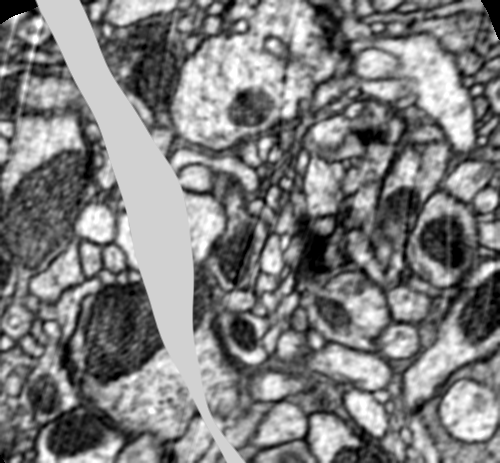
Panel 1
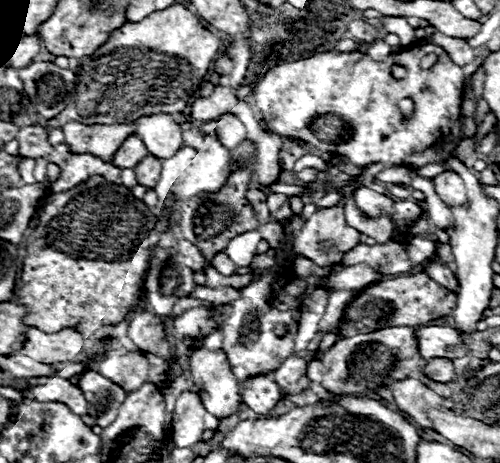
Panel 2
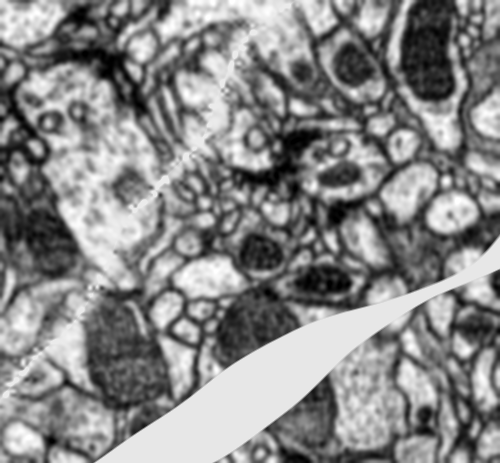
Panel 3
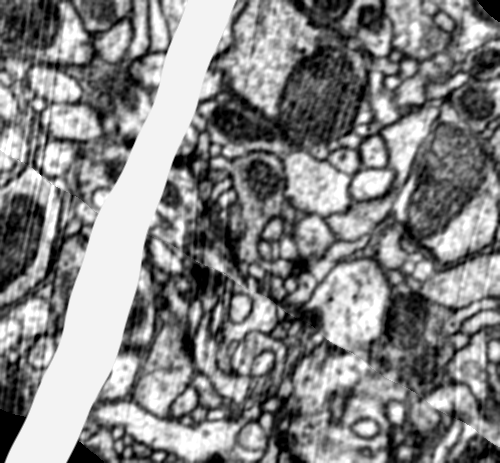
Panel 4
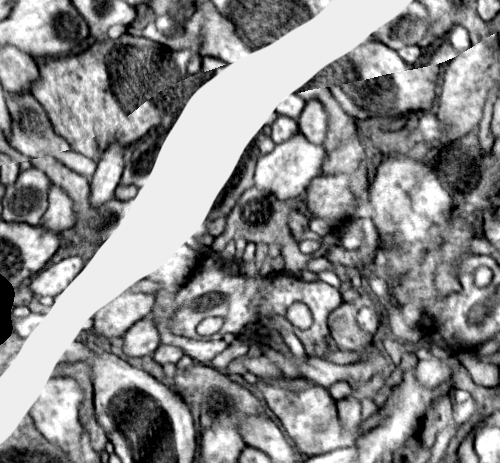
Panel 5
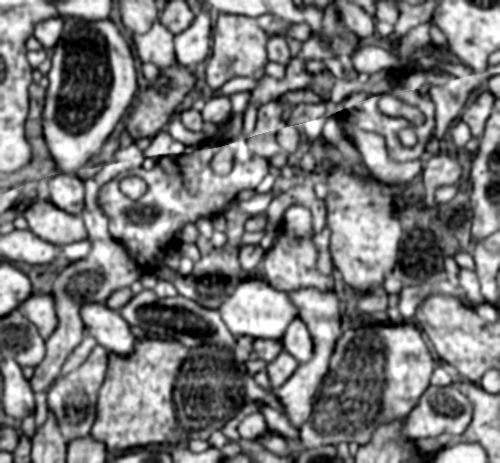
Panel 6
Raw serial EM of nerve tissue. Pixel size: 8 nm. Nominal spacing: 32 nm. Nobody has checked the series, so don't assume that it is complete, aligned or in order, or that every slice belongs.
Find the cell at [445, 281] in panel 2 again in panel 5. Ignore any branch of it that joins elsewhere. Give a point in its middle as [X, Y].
[349, 415]

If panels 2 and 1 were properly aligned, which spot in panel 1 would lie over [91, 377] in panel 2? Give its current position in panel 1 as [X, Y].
[261, 456]

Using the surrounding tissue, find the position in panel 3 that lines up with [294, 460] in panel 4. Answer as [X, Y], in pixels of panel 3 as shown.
[87, 56]

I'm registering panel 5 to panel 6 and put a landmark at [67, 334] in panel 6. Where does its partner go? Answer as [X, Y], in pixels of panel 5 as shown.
[74, 186]

